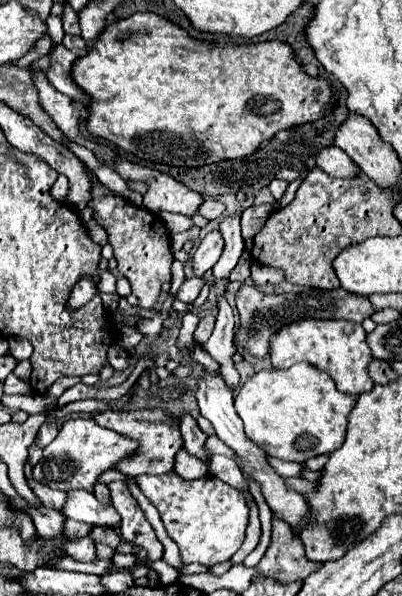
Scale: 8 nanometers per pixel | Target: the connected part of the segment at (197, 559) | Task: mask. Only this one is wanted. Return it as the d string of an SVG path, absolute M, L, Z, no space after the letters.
M169 472L161 476L139 476L137 484L159 510L165 530L179 546L185 564L213 566L229 560L241 548L245 540L245 528L249 524L249 508L239 490L221 482L213 474L187 482L175 472Z

